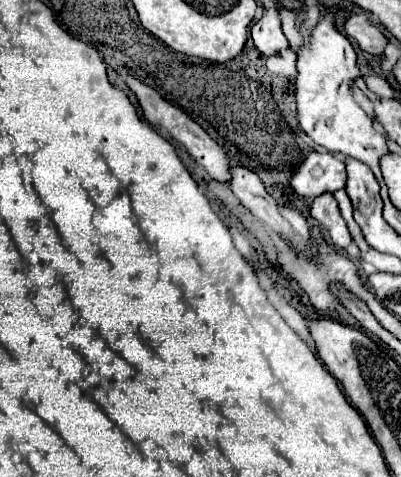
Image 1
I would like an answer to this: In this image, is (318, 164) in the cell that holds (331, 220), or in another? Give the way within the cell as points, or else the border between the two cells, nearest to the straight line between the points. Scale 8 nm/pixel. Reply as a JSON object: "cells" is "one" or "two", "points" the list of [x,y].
{"cells":"two","points":[[310,200],[313,200],[314,198],[316,198],[316,196],[320,196],[320,194],[333,193]]}

